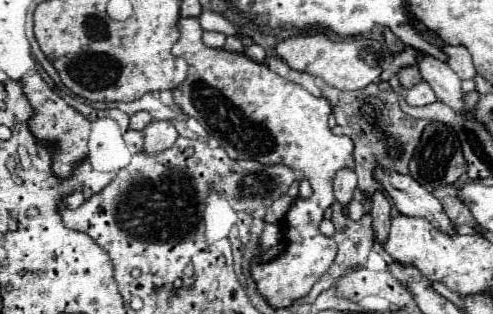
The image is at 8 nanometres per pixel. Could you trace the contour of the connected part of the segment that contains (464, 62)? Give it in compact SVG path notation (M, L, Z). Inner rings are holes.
M445 45L443 51L449 55L449 67L461 79L473 79L477 75L477 71L473 67L473 59L463 45Z

